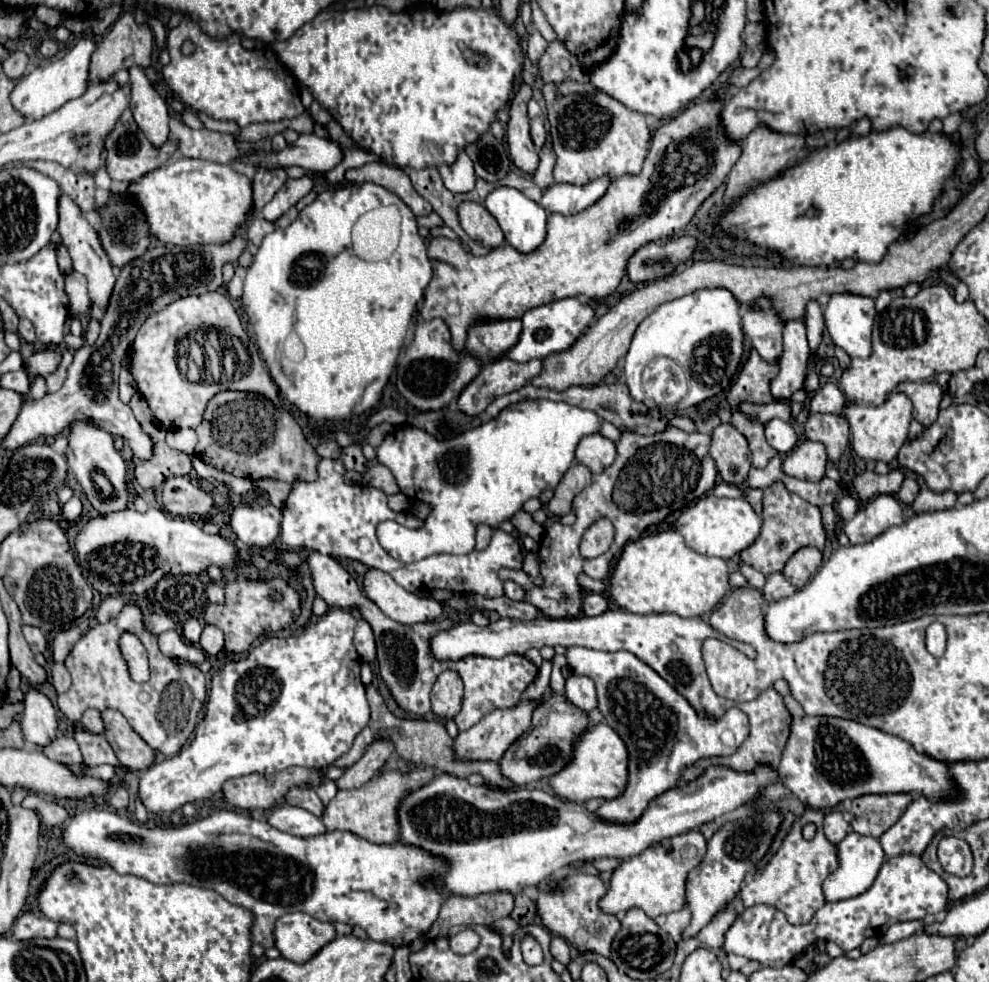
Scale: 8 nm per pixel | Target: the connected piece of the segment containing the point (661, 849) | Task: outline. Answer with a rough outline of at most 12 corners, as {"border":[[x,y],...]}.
{"border":[[691,830],[623,860],[599,908],[649,918],[685,906],[707,840]]}

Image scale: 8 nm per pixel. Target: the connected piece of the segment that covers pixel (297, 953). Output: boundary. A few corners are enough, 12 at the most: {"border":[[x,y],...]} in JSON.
{"border":[[293,912],[275,922],[275,948],[303,964],[335,938],[333,924]]}

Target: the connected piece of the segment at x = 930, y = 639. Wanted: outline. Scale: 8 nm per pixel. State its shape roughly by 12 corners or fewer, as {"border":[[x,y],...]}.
{"border":[[943,624],[927,628],[927,650],[943,656],[947,634]]}

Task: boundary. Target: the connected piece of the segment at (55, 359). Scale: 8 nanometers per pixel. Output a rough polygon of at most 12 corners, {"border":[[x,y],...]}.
{"border":[[55,346],[33,352],[25,360],[29,380],[47,378],[59,368]]}

